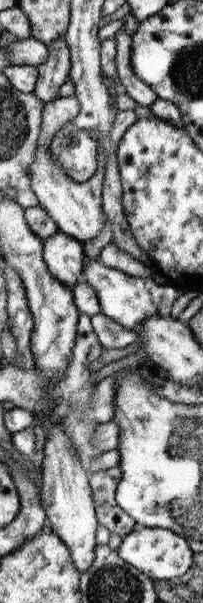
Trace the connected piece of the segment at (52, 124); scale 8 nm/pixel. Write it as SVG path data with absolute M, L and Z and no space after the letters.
M73 95L62 98L55 97L54 100L44 104L40 115L37 145L47 146L51 142L51 138L72 121L78 111L78 102Z

